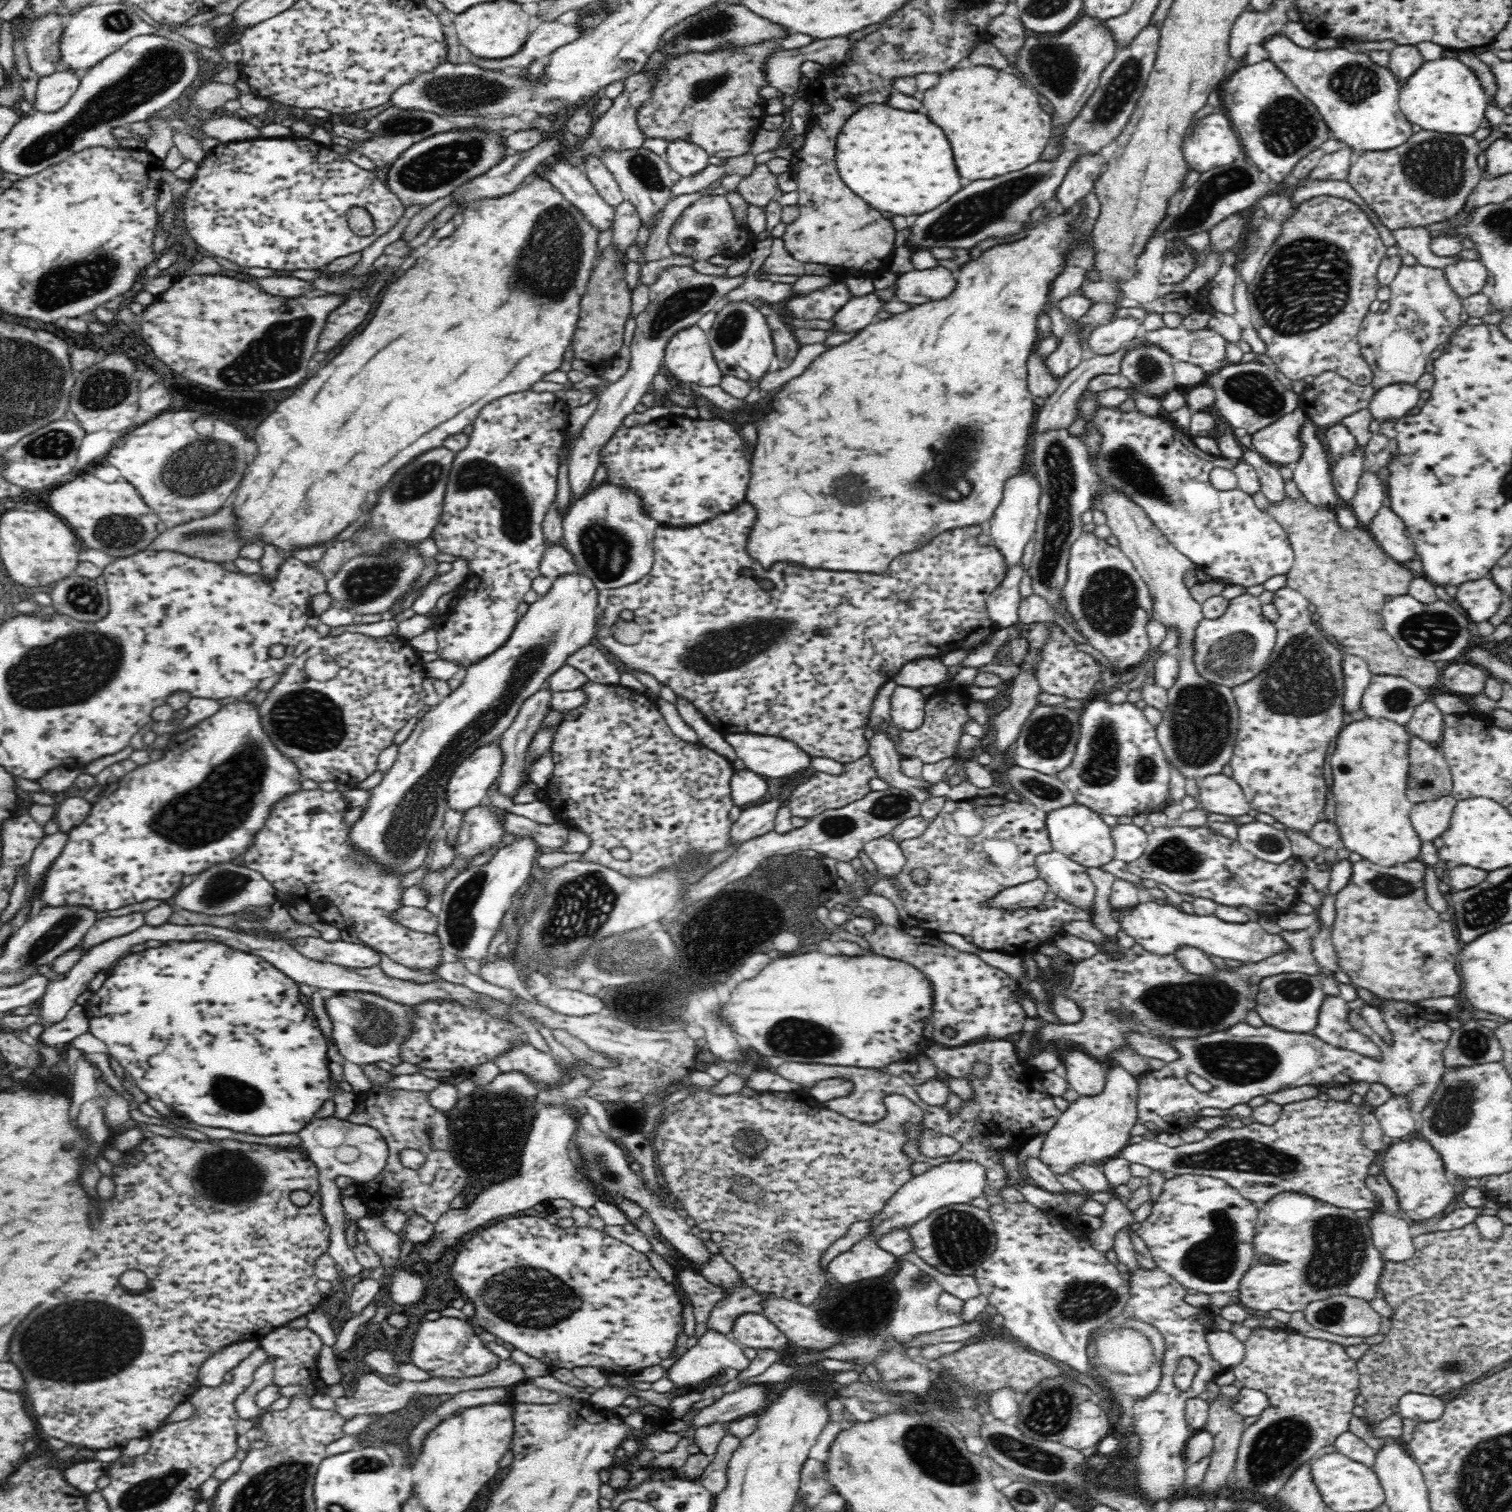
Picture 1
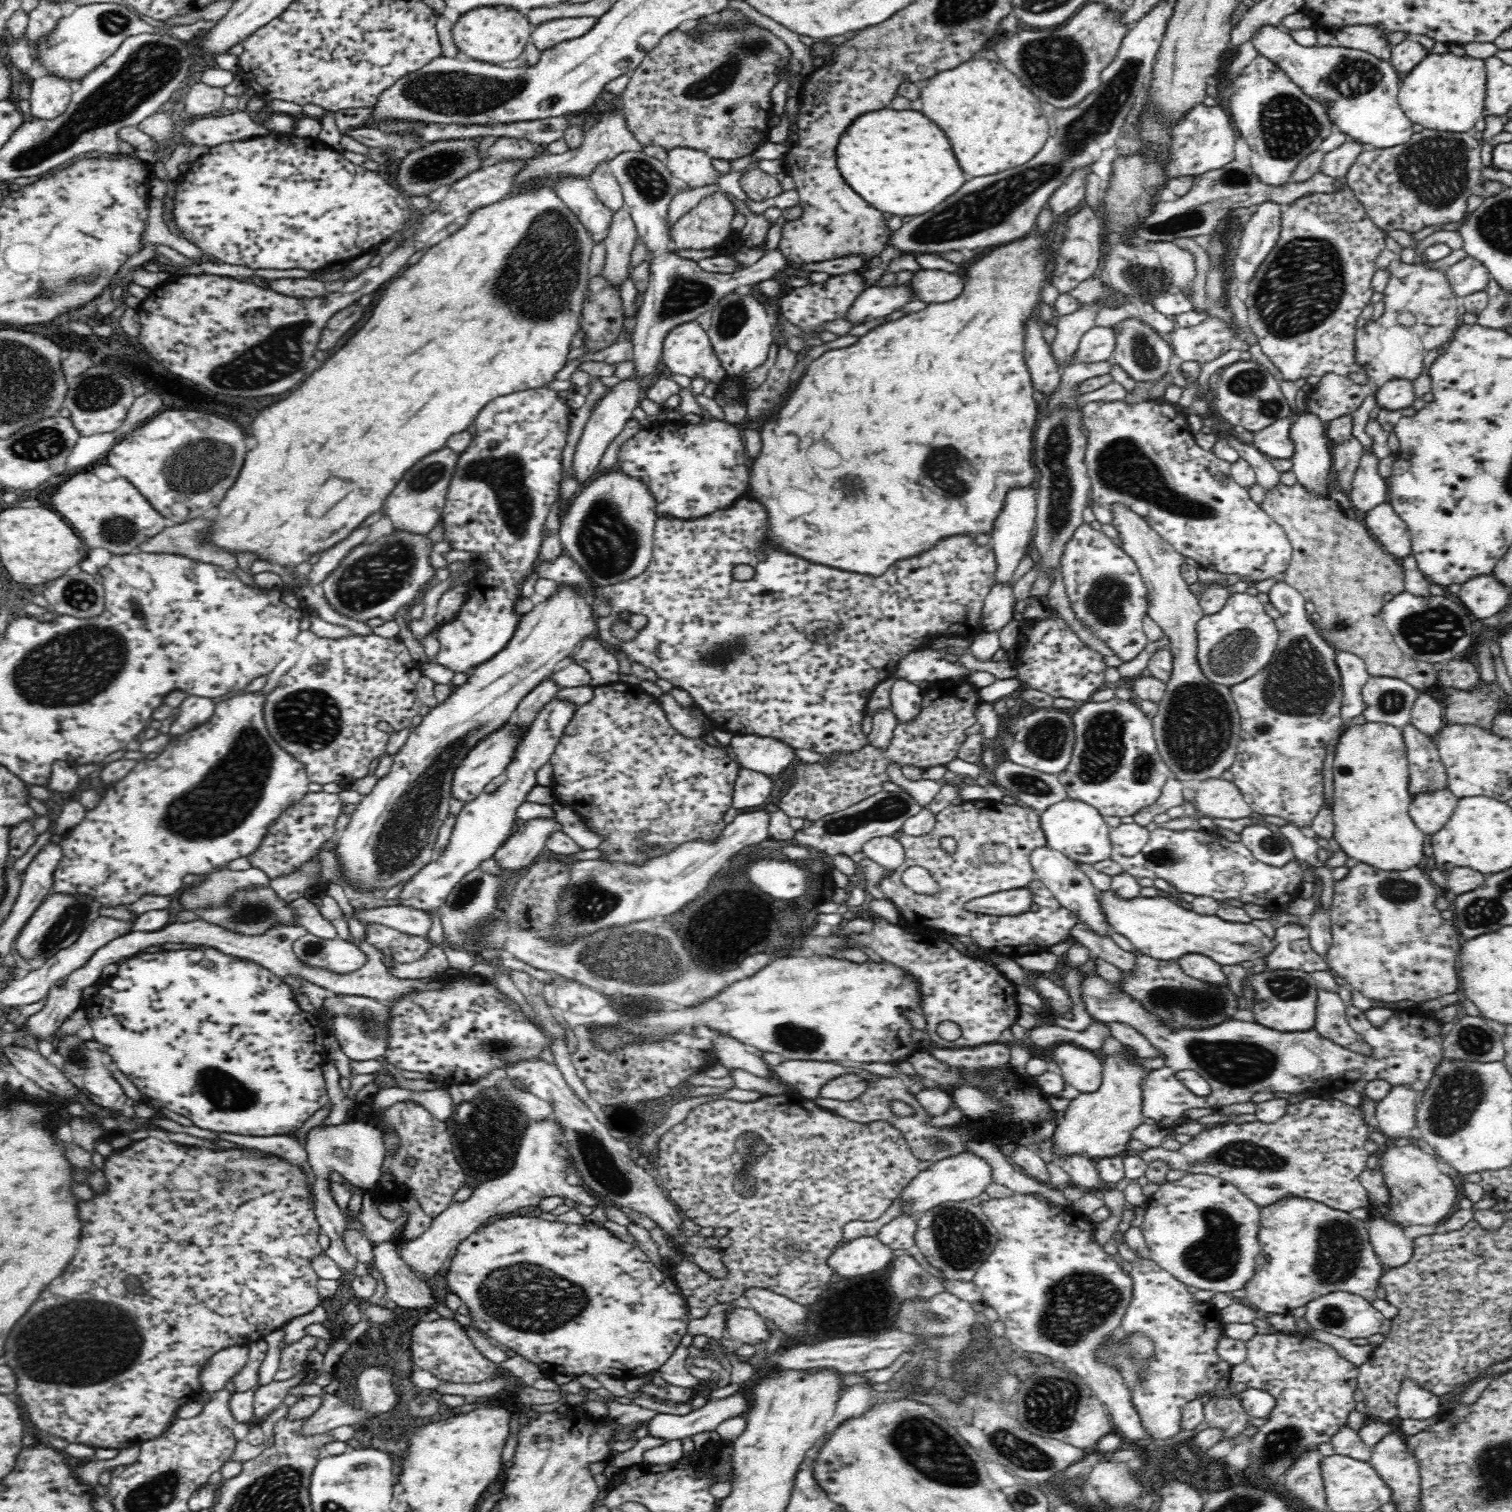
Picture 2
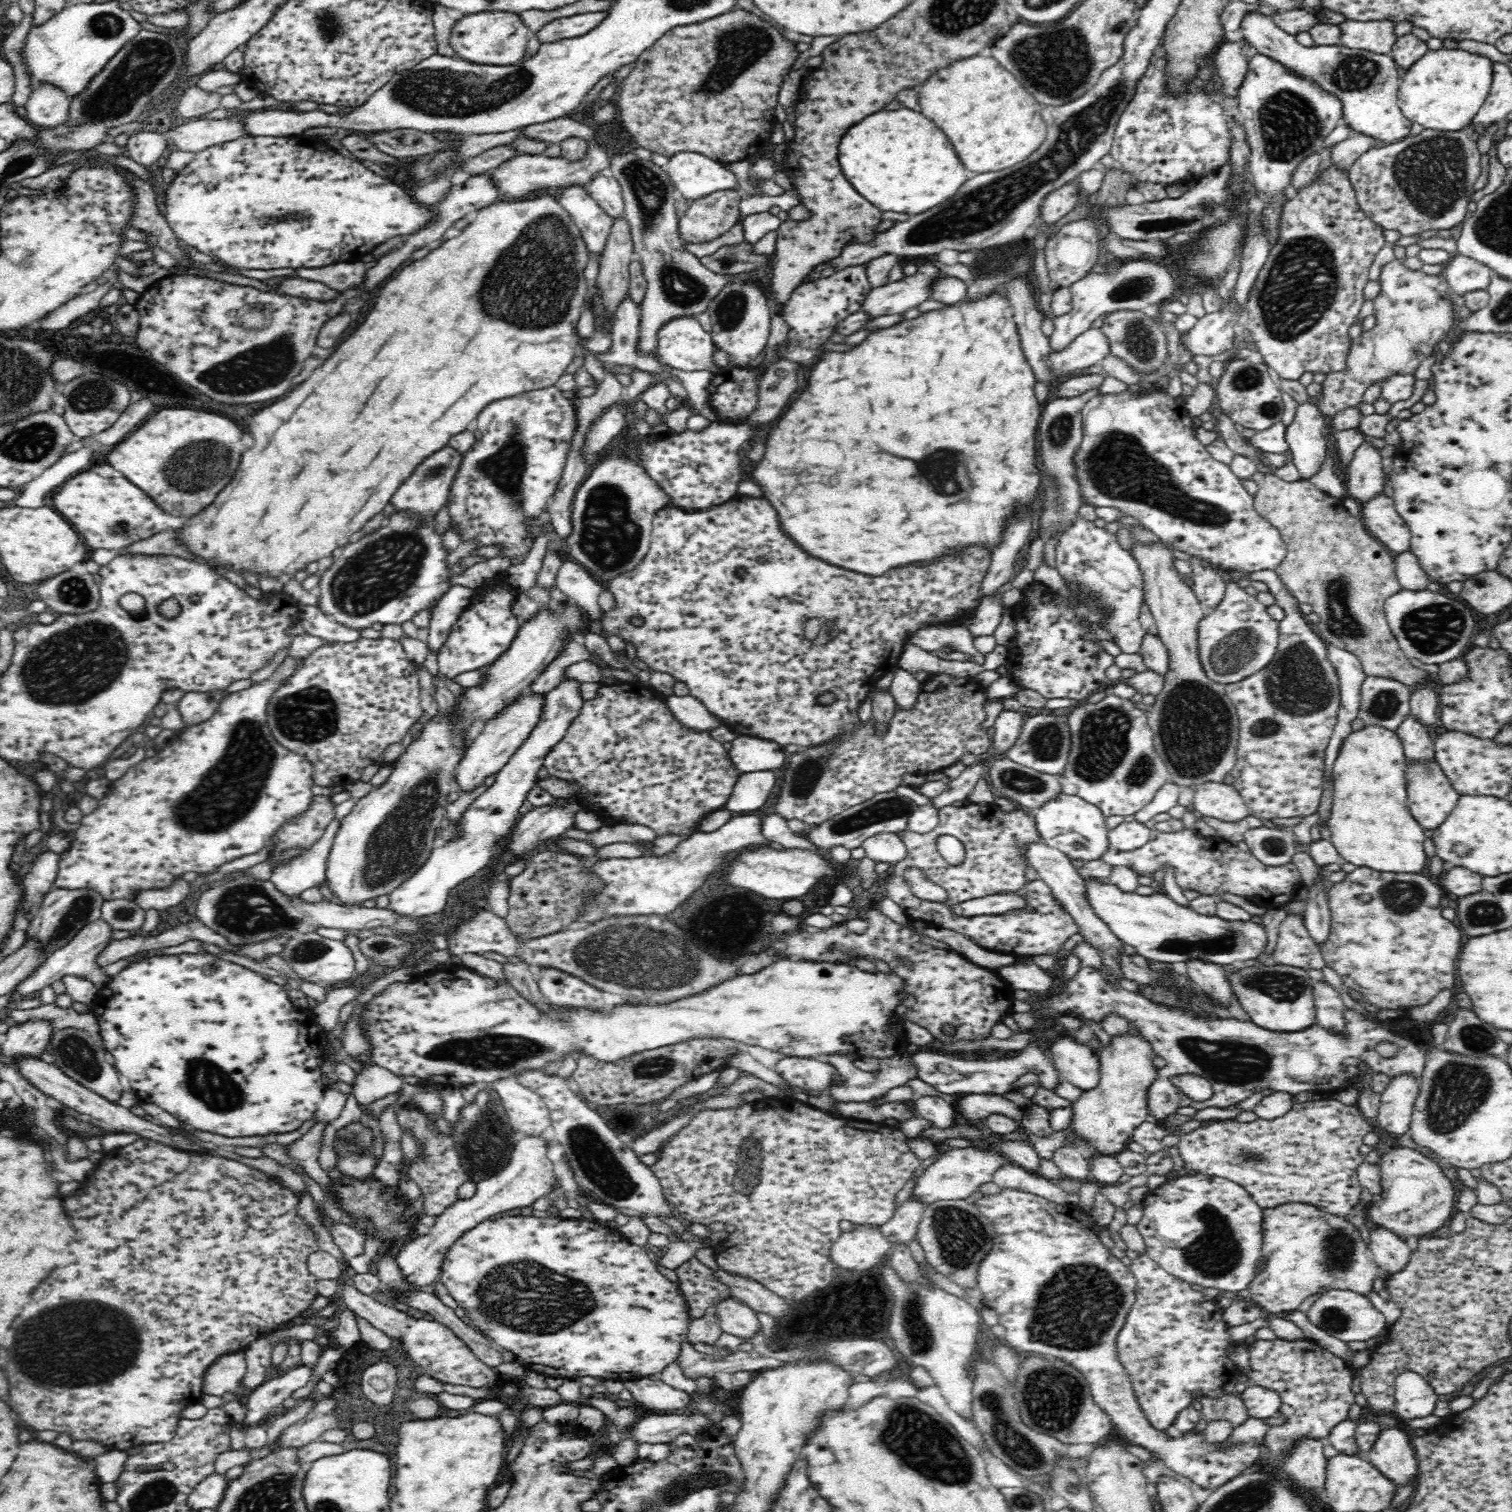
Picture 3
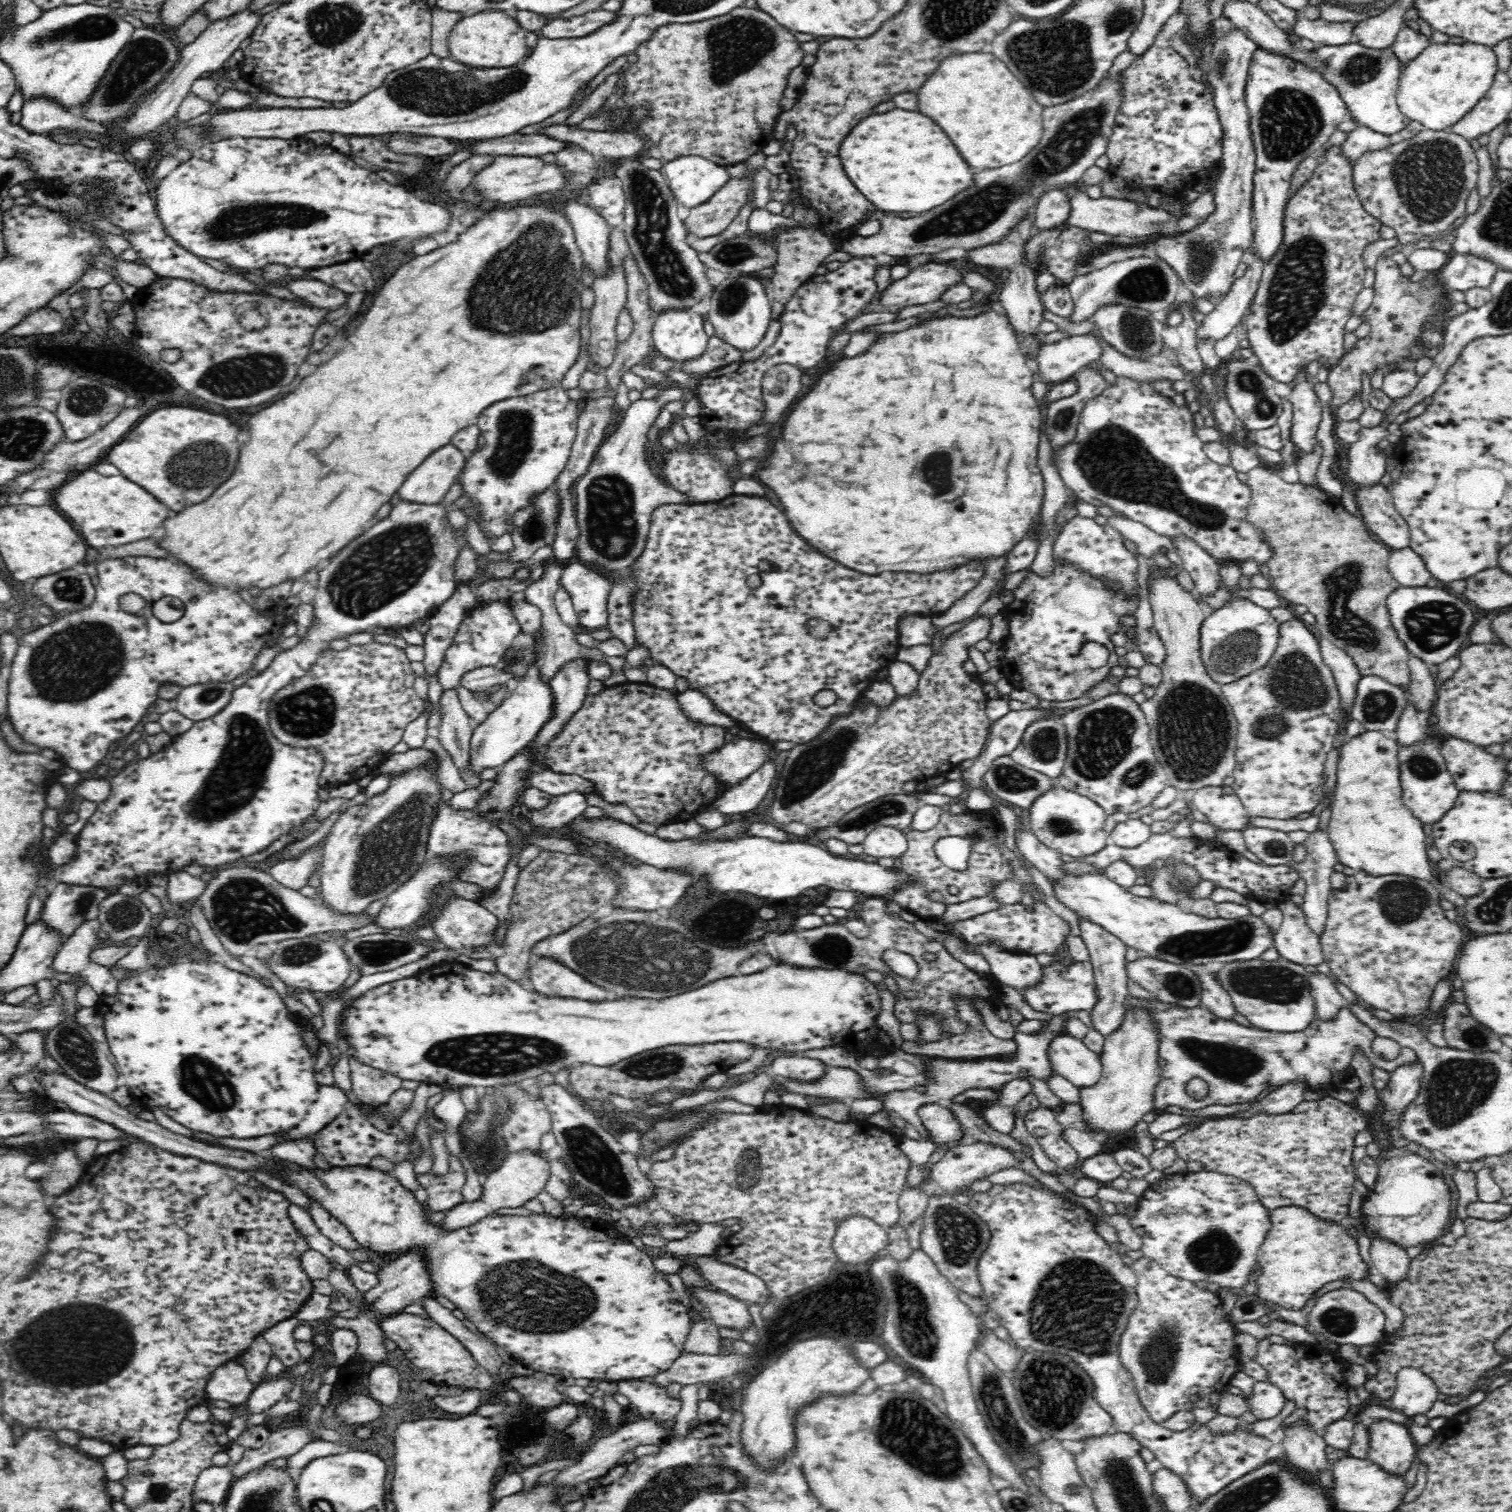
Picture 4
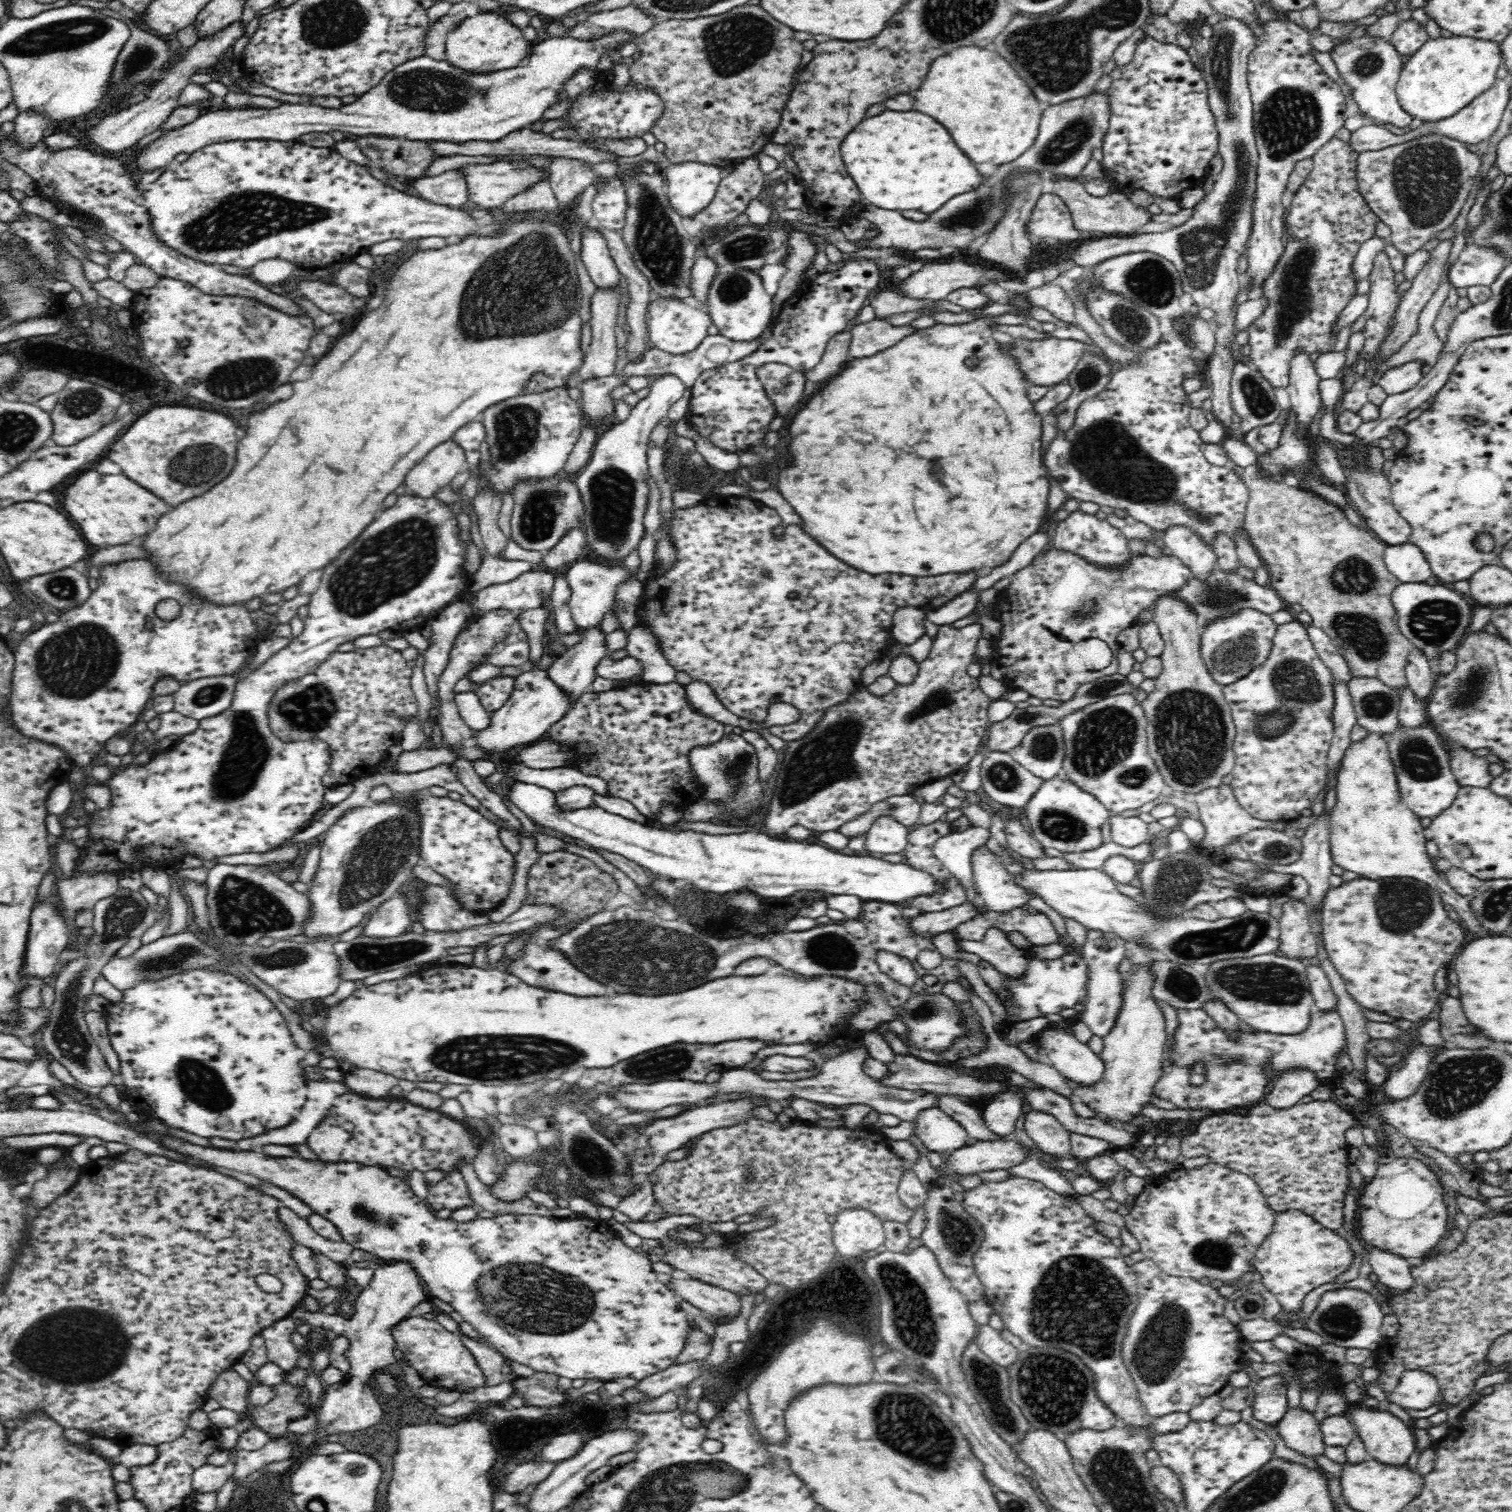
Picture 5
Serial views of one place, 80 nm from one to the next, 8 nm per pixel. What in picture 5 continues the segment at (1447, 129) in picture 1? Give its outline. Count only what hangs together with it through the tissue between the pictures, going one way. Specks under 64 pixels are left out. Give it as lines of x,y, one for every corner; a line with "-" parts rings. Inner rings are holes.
1460,35
1427,40
1417,53
1405,59
1395,90
1399,105
1402,110
1412,115
1412,118
1419,118
1422,122
1432,125
1445,118
1457,115
1459,110
1468,106
1496,82
1496,72
1502,64
1500,52
1501,47
1498,43
1472,37
1461,37

